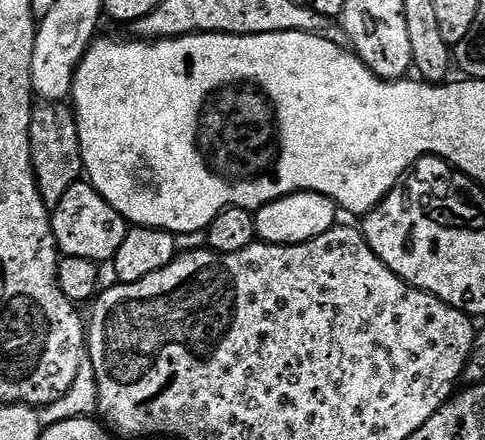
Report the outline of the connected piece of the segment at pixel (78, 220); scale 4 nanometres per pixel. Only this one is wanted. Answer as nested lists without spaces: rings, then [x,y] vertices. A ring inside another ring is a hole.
[[[81,179],[62,195],[62,199],[51,210],[52,230],[56,240],[56,248],[65,257],[74,259],[90,259],[97,263],[111,262],[112,256],[122,247],[122,239],[126,239],[130,228],[106,199],[87,180]]]

